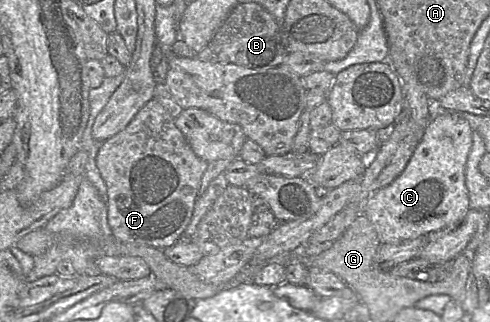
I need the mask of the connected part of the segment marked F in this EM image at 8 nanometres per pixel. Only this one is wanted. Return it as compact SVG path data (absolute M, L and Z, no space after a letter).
M157 100L147 102L122 130L101 144L96 156L96 165L107 189L108 223L113 237L159 249L165 249L184 237L207 163L193 152L176 127L174 117Z

